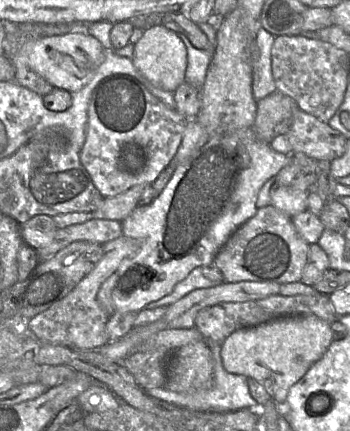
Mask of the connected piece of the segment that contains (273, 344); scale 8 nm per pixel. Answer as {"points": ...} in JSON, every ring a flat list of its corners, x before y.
{"points":[[315,315,282,317,234,331,222,343,221,359,227,372,261,382,276,403,284,403,289,389,325,354,332,341,330,324]]}

